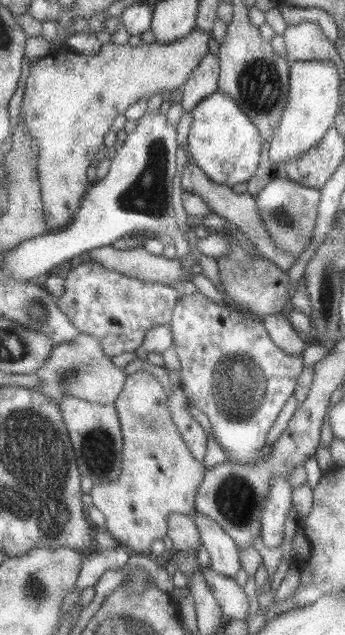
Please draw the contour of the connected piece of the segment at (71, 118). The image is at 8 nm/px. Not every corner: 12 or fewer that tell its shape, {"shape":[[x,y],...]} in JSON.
{"shape":[[210,32],[61,50],[22,102],[49,228],[71,224],[115,116],[180,89]]}

